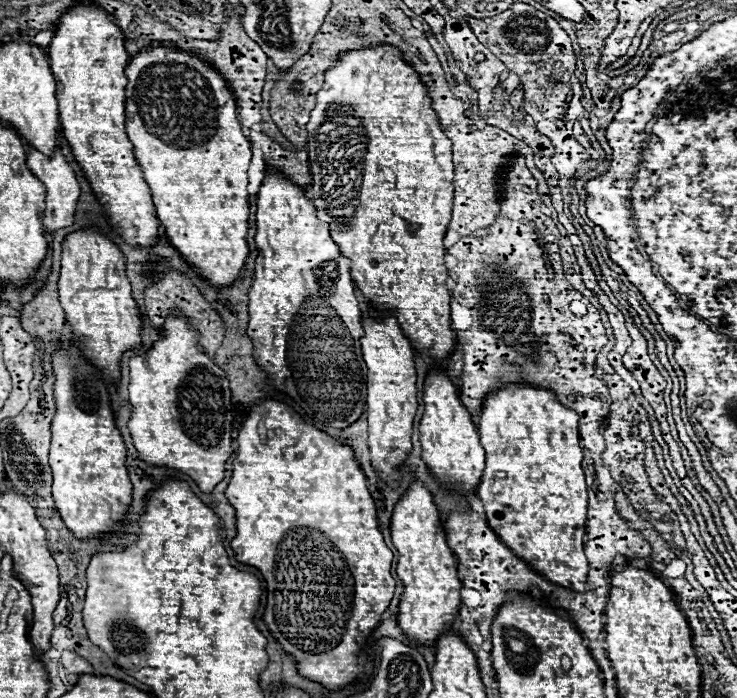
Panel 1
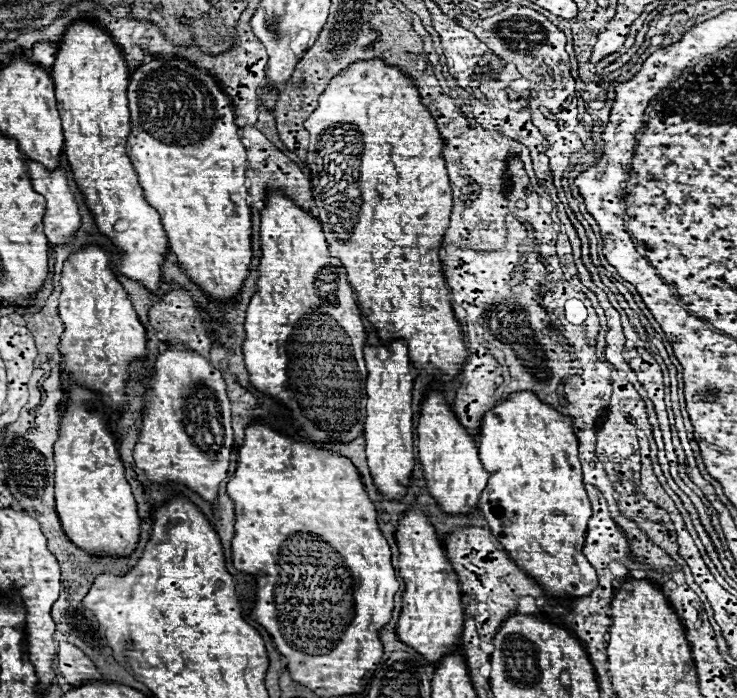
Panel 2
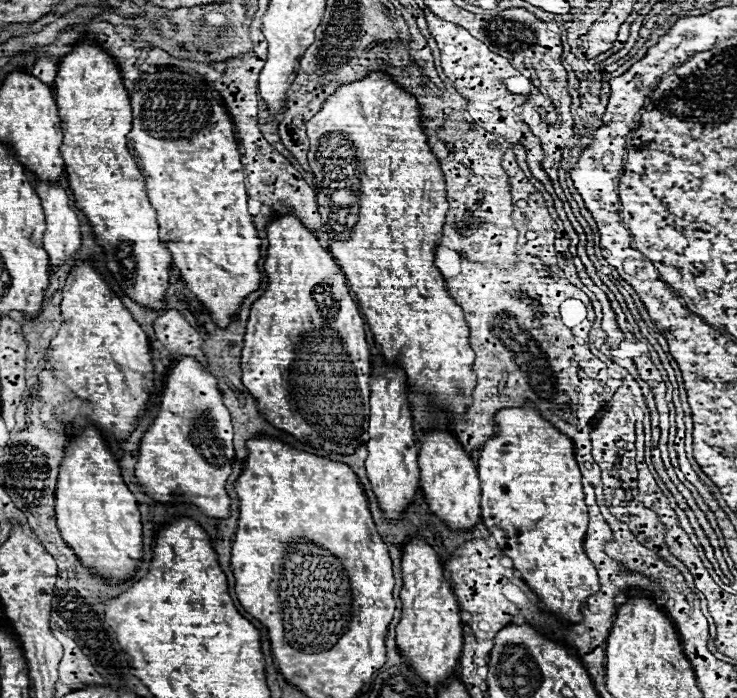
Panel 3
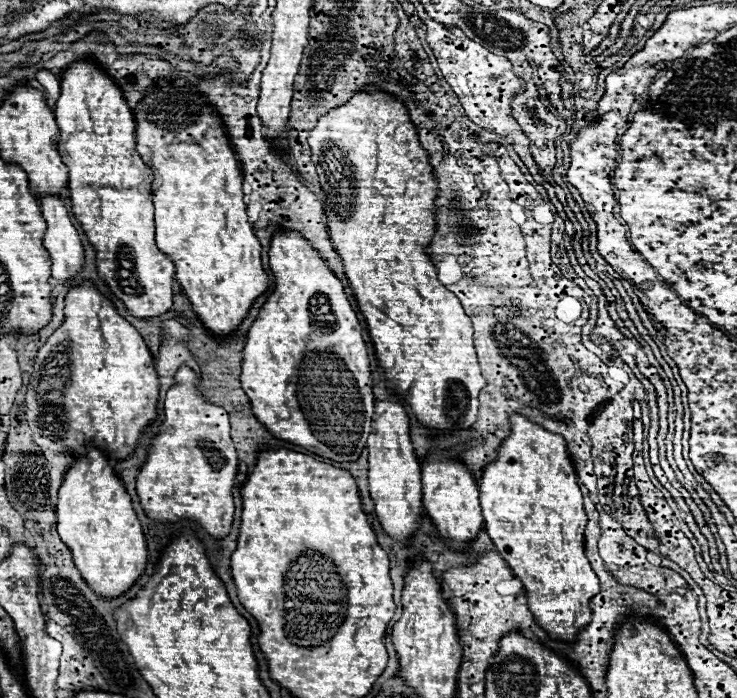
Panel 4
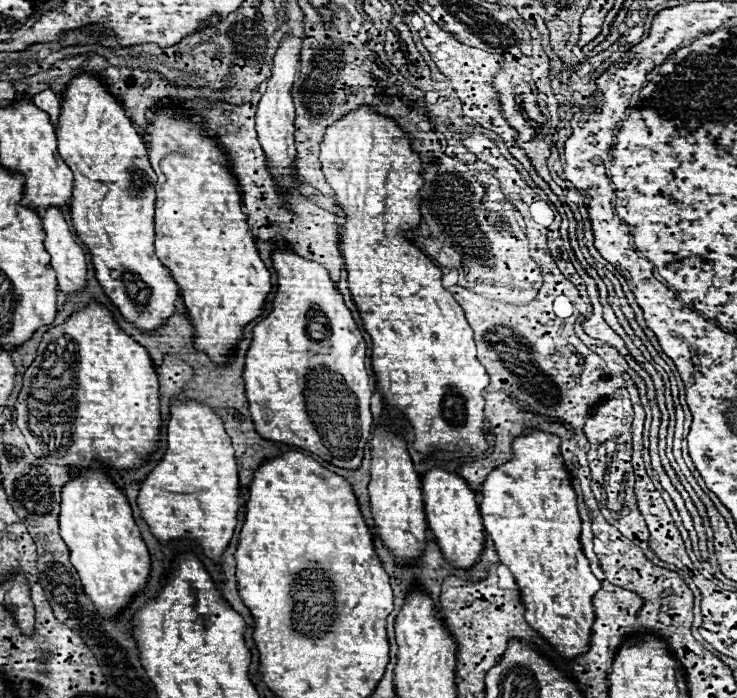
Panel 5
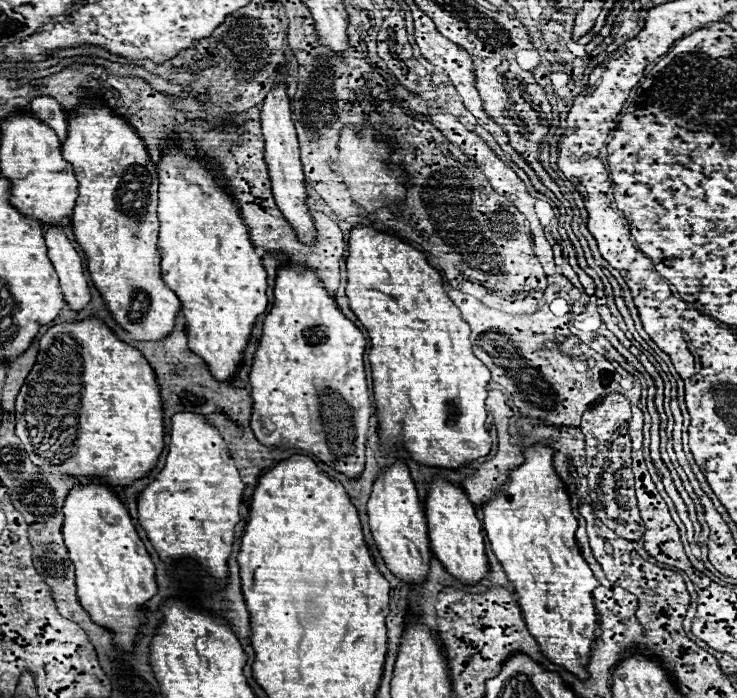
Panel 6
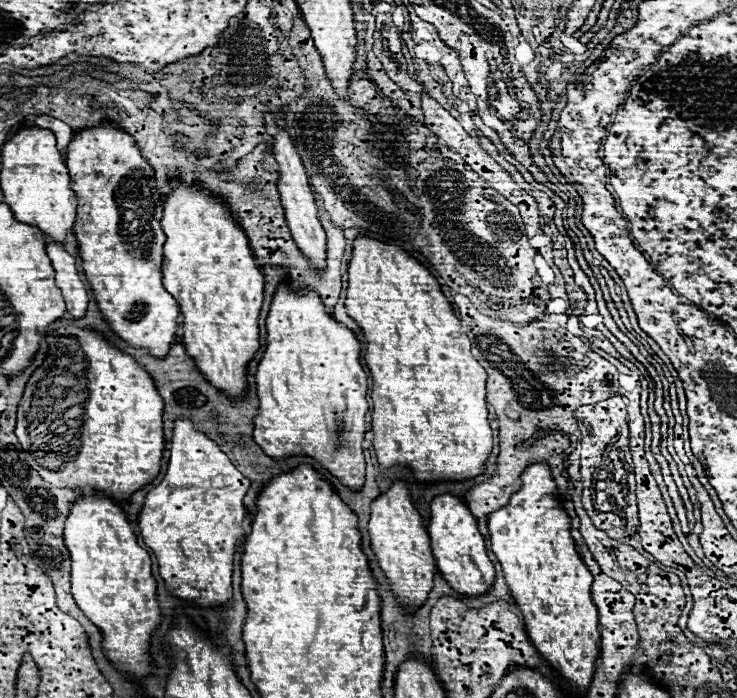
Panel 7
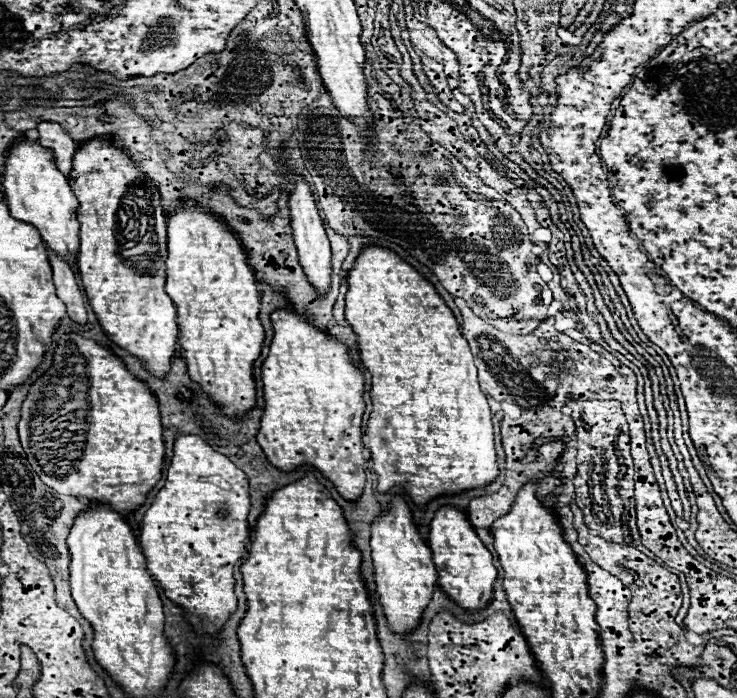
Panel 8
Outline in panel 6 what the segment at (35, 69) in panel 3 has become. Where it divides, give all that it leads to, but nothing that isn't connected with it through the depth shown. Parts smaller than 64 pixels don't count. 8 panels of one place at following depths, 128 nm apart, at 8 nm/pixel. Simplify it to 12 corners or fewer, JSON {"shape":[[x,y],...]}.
{"shape":[[36,96],[30,110],[66,138],[66,114],[52,96]]}

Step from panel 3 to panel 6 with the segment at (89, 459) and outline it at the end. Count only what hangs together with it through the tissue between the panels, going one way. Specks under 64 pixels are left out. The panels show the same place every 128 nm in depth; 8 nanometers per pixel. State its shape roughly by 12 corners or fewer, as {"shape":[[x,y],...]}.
{"shape":[[74,486],[64,542],[80,604],[134,648],[154,562],[126,506]]}

